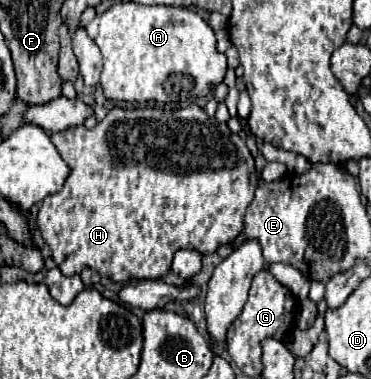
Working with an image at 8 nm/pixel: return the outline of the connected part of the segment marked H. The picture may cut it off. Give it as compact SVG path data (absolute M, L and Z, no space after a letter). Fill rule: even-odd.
M190 104L190 106L180 108L180 110L172 110L172 112L158 110L158 108L134 108L134 110L112 108L112 110L108 110L106 118L102 122L98 122L92 130L88 130L86 126L80 124L80 126L50 134L50 140L58 148L62 160L66 160L66 164L70 166L70 174L64 182L64 188L58 194L50 194L40 202L38 228L40 228L46 244L52 250L54 262L58 264L62 274L66 274L66 276L80 274L88 266L88 268L94 268L96 272L100 272L102 276L108 276L114 282L126 282L130 278L158 280L170 272L174 252L178 252L182 248L190 248L190 250L198 250L200 254L210 254L210 252L216 252L218 246L222 246L222 244L232 244L242 232L244 212L246 212L248 204L252 202L254 188L256 188L254 158L252 158L250 150L246 148L246 142L242 142L242 138L238 134L230 132L230 128L226 124L220 124L220 136L218 136L216 118L208 116L196 104Z

